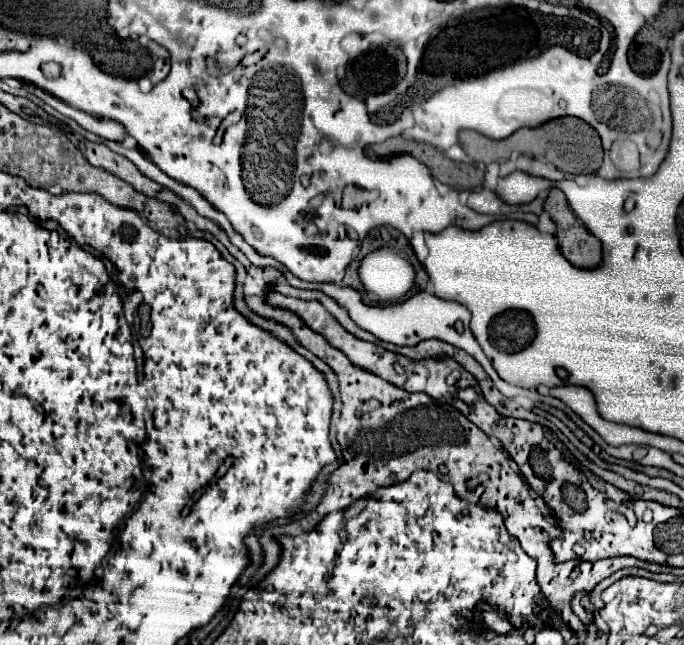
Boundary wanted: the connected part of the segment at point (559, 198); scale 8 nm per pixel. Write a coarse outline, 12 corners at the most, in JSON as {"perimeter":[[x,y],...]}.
{"perimeter":[[558,188],[544,210],[564,258],[596,268],[602,244],[576,222]]}

